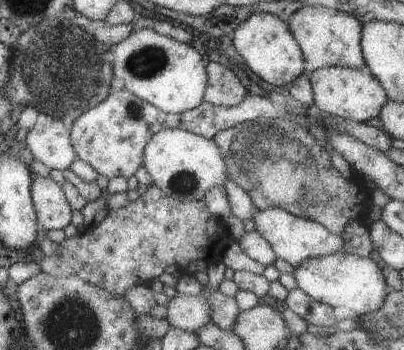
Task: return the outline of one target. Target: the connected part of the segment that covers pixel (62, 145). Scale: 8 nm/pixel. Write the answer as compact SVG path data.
M39 114L33 129L22 135L22 143L35 159L45 163L51 170L65 171L79 159L72 134L65 123L48 114Z

